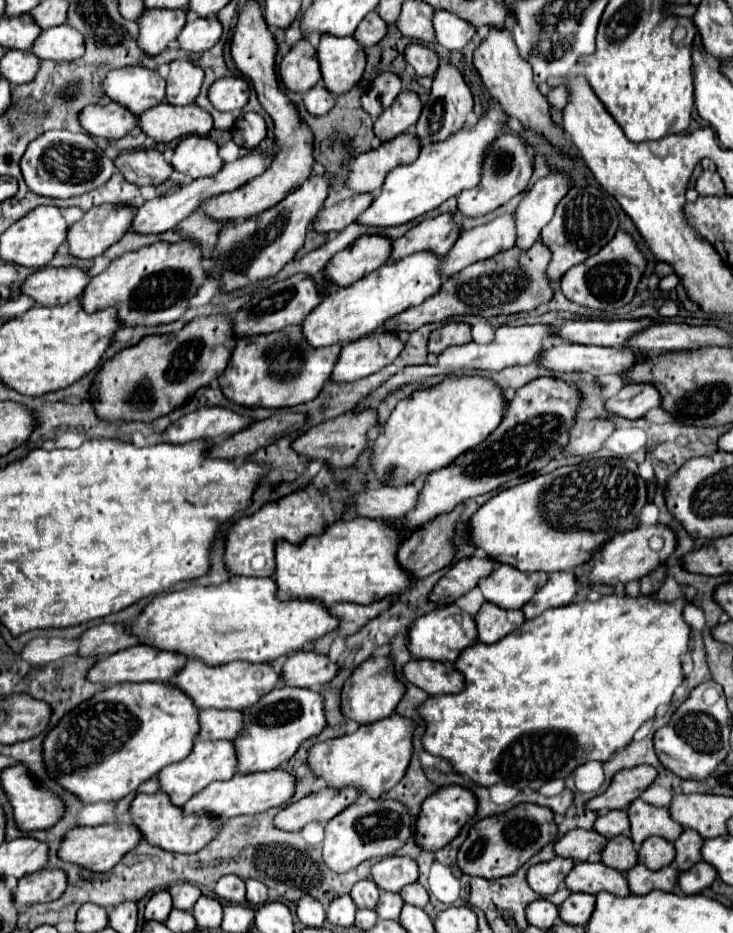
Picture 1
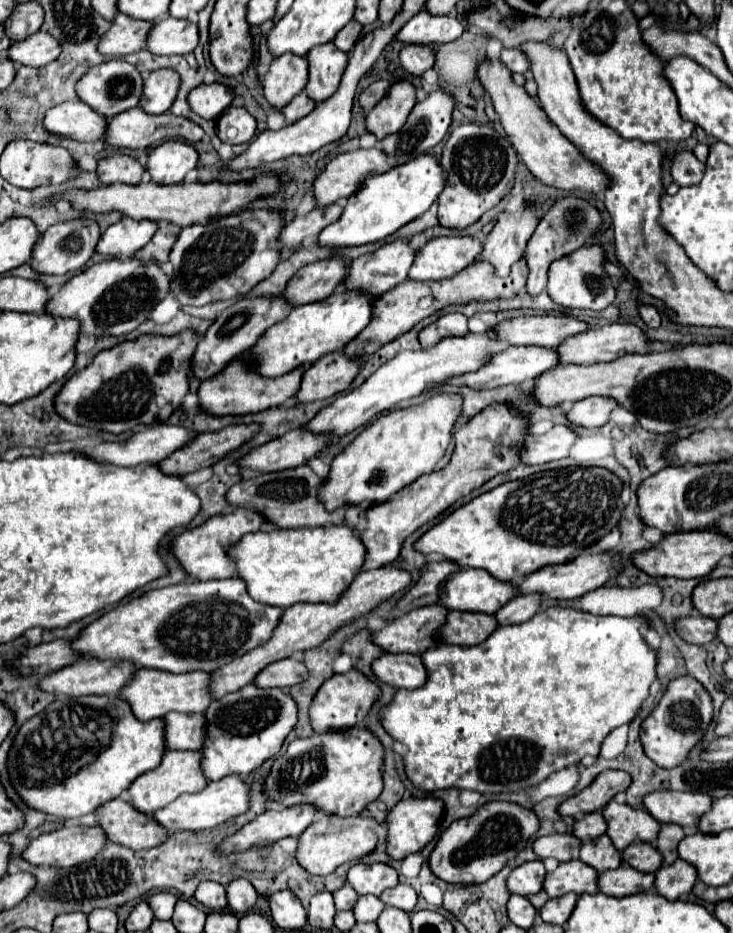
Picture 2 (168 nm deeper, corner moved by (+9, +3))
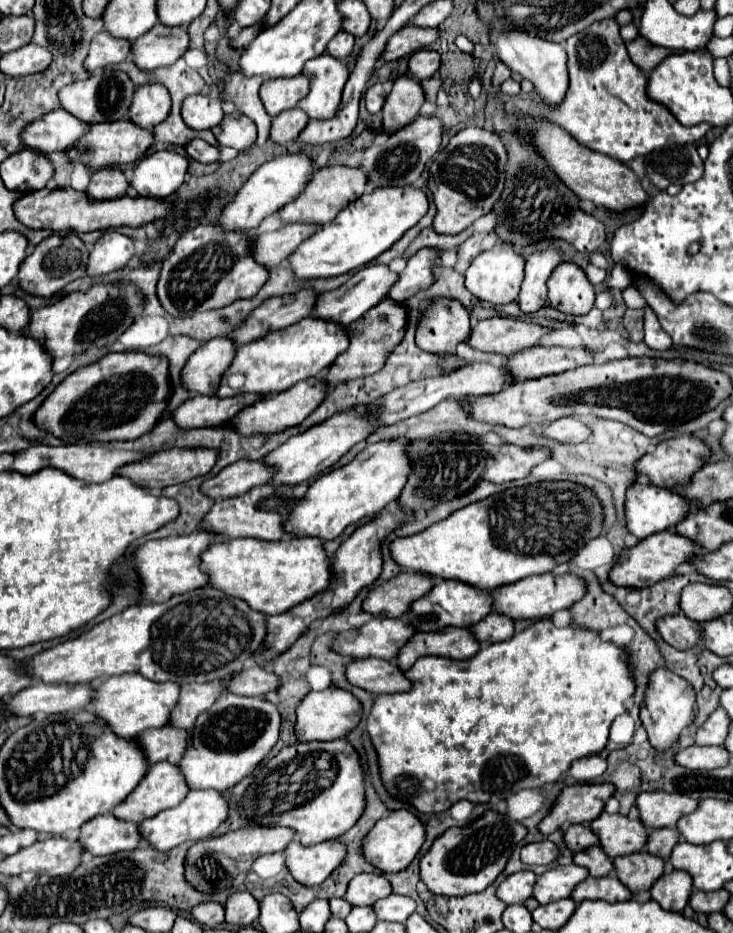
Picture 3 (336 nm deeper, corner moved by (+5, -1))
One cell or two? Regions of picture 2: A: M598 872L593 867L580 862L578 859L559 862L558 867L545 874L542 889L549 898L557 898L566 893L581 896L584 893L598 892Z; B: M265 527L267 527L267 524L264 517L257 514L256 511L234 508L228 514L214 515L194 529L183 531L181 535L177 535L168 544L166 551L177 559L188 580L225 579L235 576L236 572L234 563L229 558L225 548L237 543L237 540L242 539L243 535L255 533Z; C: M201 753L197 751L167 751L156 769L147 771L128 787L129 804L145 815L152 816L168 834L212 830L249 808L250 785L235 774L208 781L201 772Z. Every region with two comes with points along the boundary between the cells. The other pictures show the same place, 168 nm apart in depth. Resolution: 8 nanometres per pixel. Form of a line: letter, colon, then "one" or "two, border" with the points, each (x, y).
A: one
B: one
C: two, border (208, 781), (200, 790), (181, 794), (171, 802), (157, 808), (152, 815)

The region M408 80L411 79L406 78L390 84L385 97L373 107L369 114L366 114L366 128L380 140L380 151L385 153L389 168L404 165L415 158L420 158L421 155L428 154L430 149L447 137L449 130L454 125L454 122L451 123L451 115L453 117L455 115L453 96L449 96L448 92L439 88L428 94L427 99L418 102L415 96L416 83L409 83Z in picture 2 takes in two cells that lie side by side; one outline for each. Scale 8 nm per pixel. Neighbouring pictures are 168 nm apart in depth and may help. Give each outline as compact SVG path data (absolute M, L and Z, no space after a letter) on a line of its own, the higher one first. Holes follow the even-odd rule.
M411 79L390 84L385 97L366 114L366 128L378 140L400 131L418 102L415 96L416 83L409 83L408 80Z
M442 88L432 91L424 101L417 102L400 131L386 135L380 140L380 151L385 153L389 168L404 165L428 154L430 149L444 140L454 125L454 122L451 123L451 115L455 115L454 105L453 96L449 96Z

